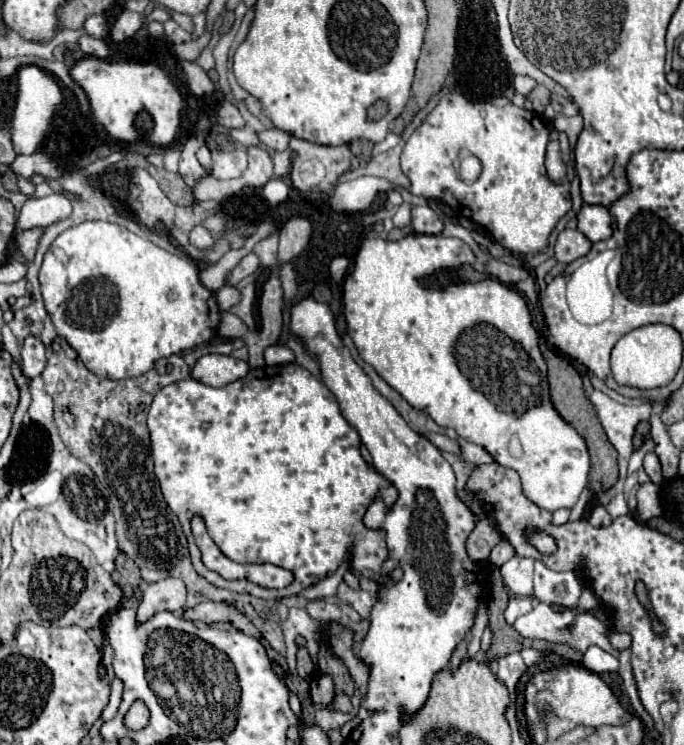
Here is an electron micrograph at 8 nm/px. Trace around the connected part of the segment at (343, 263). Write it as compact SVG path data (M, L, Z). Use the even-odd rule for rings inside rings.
M336 257L332 261L332 265L330 265L330 275L332 275L332 279L336 283L342 283L346 273L348 273L348 269L350 269L350 261L346 257Z

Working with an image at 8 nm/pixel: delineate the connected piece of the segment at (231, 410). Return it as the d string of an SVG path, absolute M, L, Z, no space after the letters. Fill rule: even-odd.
M290 363L290 365L278 365L278 367L252 369L248 373L248 377L244 377L240 381L234 381L232 385L226 385L226 387L210 387L210 385L204 385L202 381L198 381L198 379L184 379L184 381L172 383L172 385L160 389L160 393L156 393L156 397L154 397L150 413L148 413L148 431L150 431L154 475L156 475L158 483L160 483L164 501L168 503L168 507L180 519L182 531L184 531L184 535L188 539L188 551L190 551L194 569L204 579L208 579L212 585L232 589L232 591L238 591L238 593L250 593L250 595L260 597L260 599L268 599L268 597L270 599L282 599L282 597L288 597L288 595L298 595L306 587L318 583L322 577L326 577L332 571L336 571L336 567L342 563L346 551L352 551L352 567L350 567L350 571L354 575L358 575L358 577L364 575L364 577L370 577L370 579L380 583L380 561L384 561L384 557L388 557L388 551L384 549L384 533L368 533L368 529L364 529L362 515L366 513L368 501L372 501L372 497L376 497L376 493L380 493L380 489L384 489L384 477L380 477L374 471L372 465L364 463L364 459L360 455L360 437L358 437L356 429L352 429L352 425L344 419L334 393L320 379L316 379L312 373L308 373L304 367ZM196 515L204 519L210 537L222 549L222 553L228 555L232 561L236 561L236 563L272 563L276 567L282 567L282 569L286 569L286 571L290 571L294 575L292 585L288 585L284 589L266 589L266 587L260 587L260 585L256 585L252 581L246 581L246 579L226 581L218 573L206 569L204 563L200 561L200 553L198 553L198 547L196 547L192 531L190 531L190 521Z

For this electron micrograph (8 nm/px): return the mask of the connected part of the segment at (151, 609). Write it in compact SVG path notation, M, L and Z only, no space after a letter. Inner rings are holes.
M168 577L154 585L148 585L136 609L136 623L150 621L158 611L180 611L186 603L186 589L180 579Z

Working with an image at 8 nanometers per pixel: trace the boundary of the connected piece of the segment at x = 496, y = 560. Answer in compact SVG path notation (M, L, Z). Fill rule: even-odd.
M506 539L506 541L500 541L500 543L492 549L492 553L490 553L490 563L496 565L496 567L502 567L508 559L512 559L514 553L516 553L516 551L514 551L514 547L510 545L508 539Z

